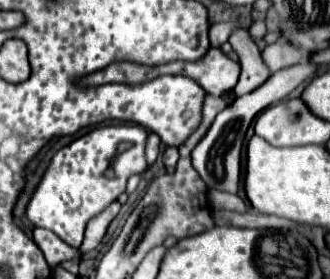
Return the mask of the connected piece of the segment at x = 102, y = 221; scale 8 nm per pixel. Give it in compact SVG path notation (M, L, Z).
M115 201L115 203L111 203L105 211L101 211L99 215L95 215L95 217L91 219L91 225L87 225L87 229L85 229L85 241L83 241L83 245L79 247L81 253L89 253L91 249L95 249L95 247L99 245L101 237L103 237L105 231L107 231L107 225L113 221L113 217L119 213L119 209L121 209L121 203Z

